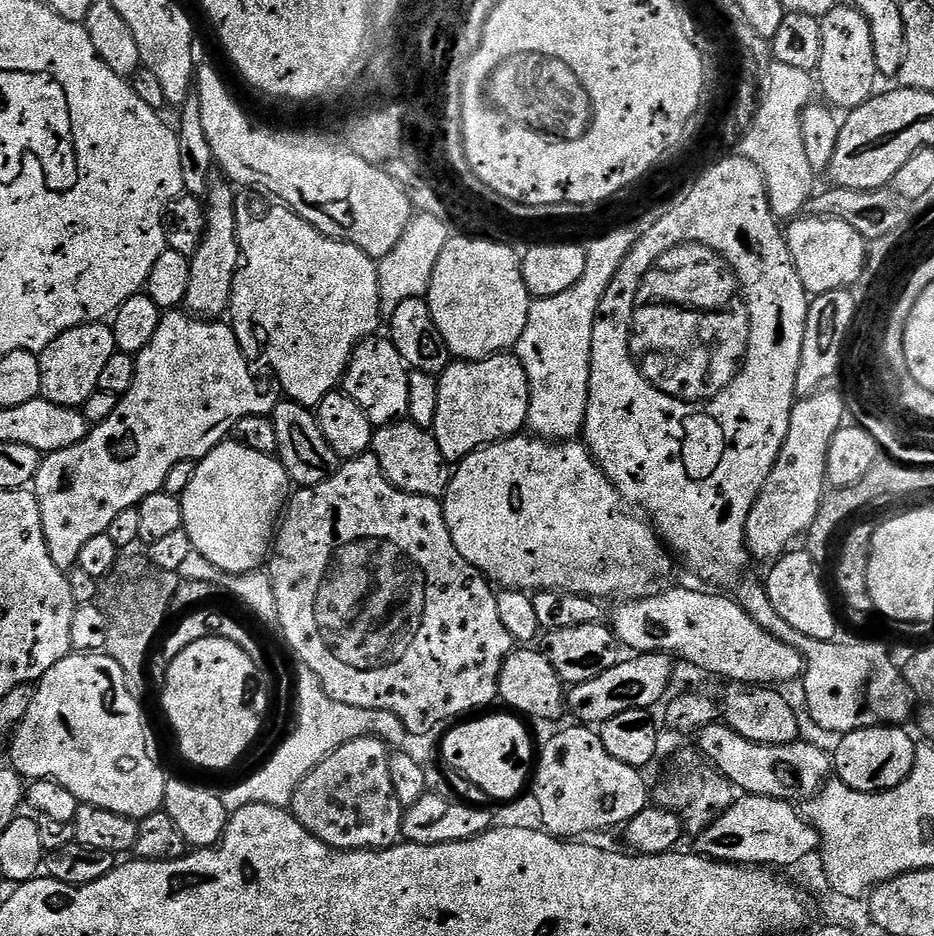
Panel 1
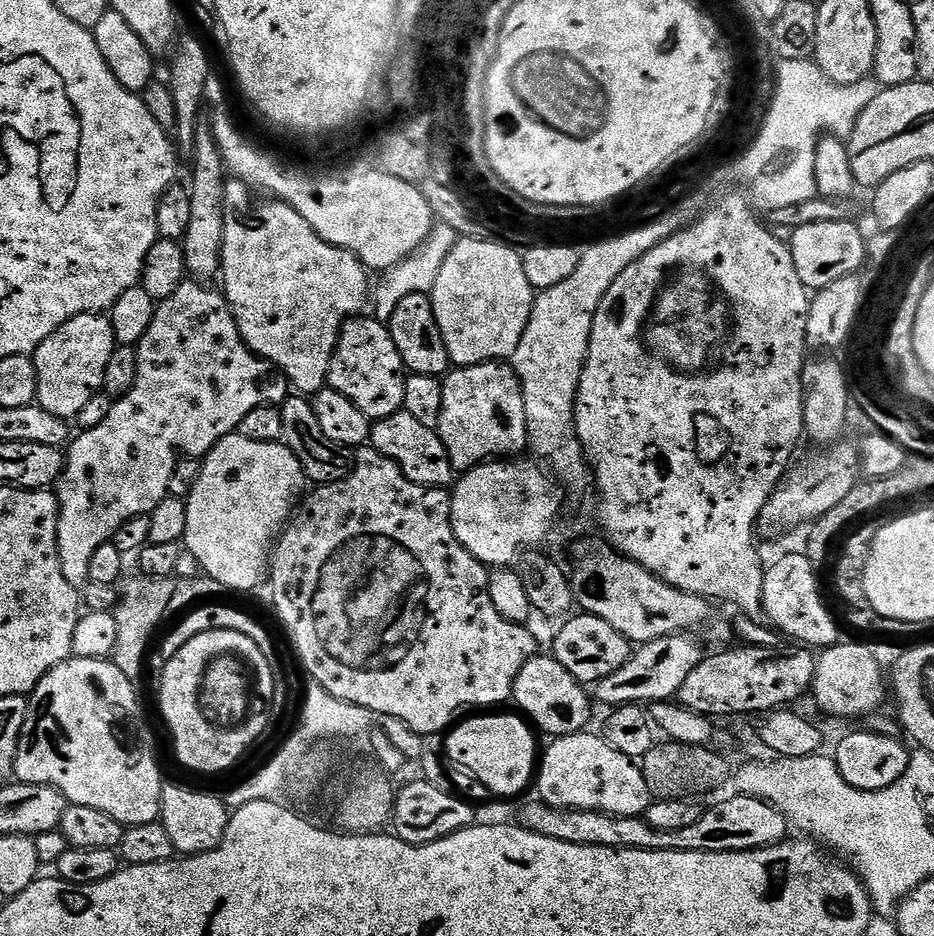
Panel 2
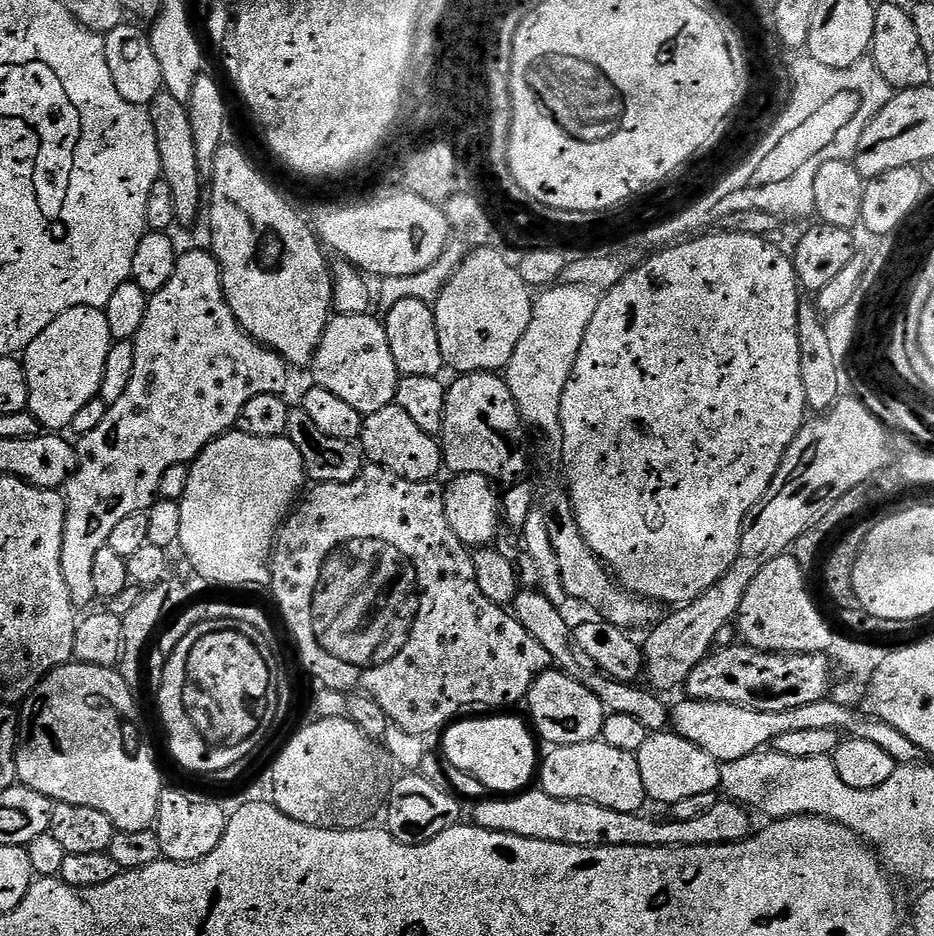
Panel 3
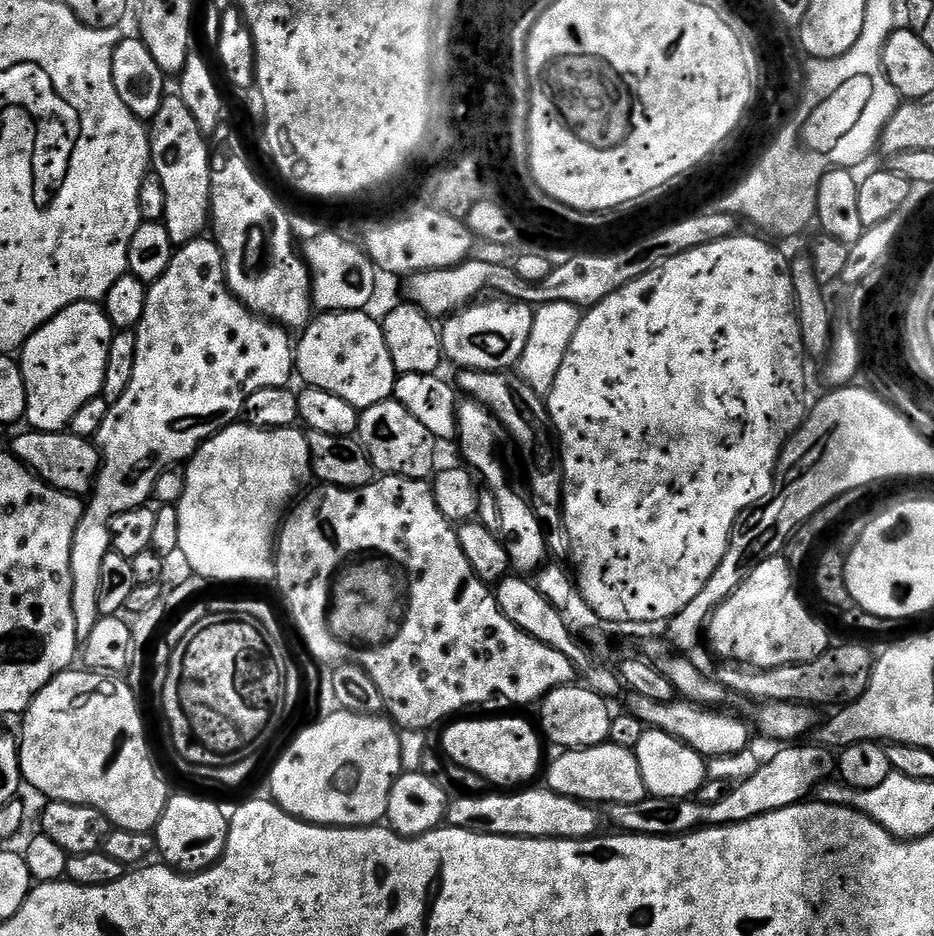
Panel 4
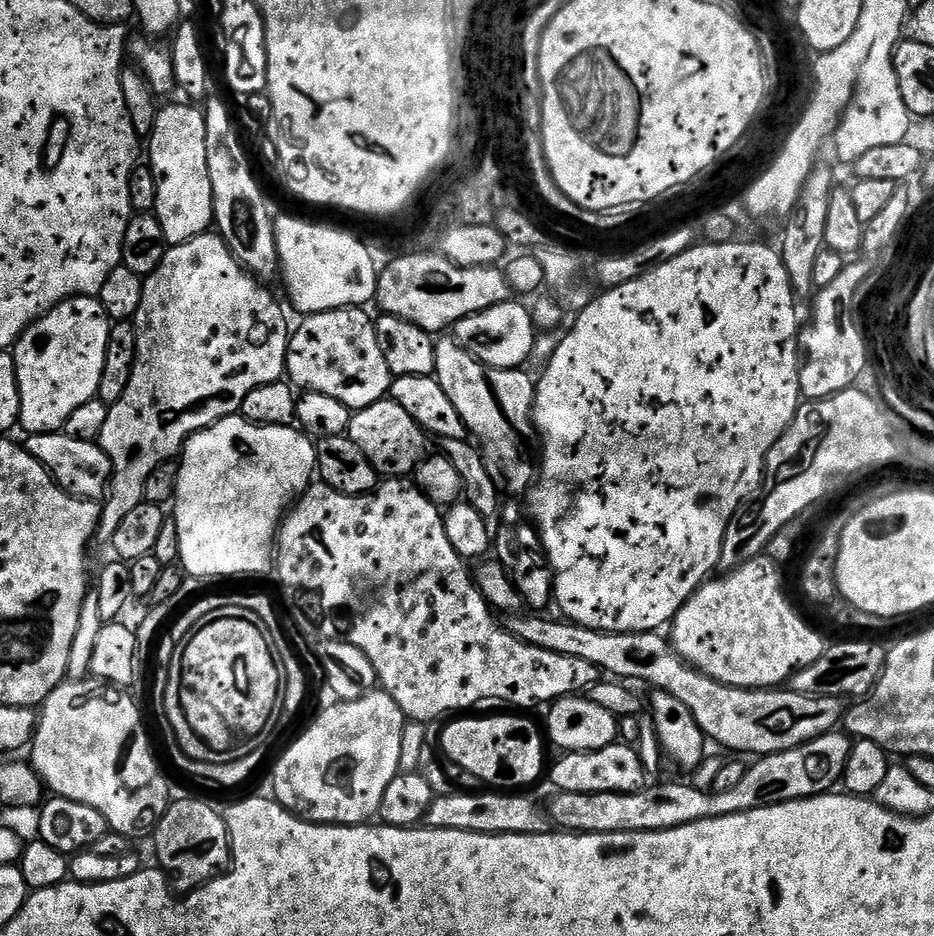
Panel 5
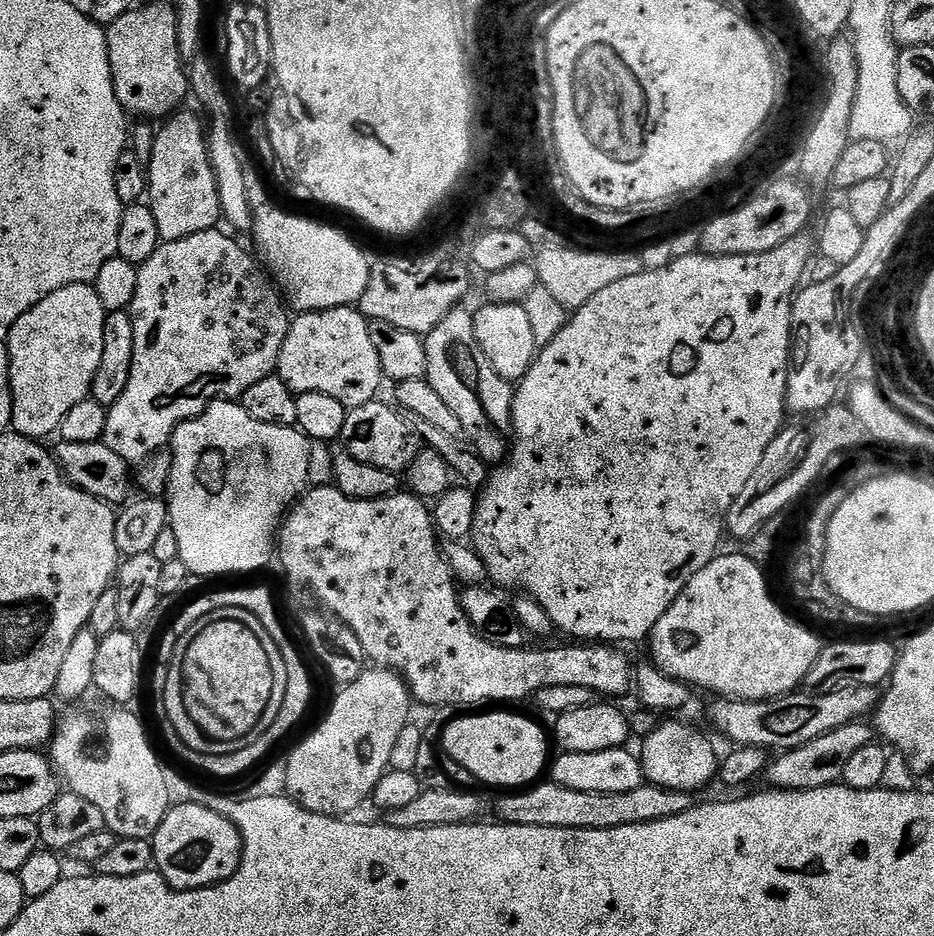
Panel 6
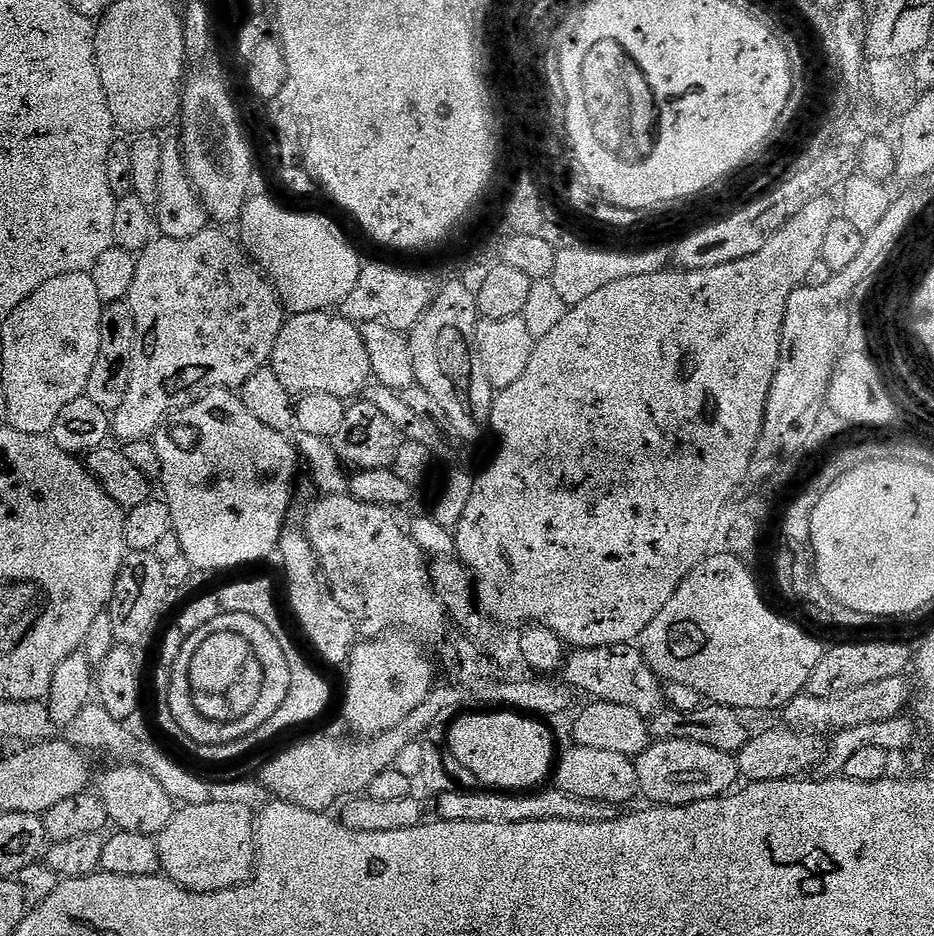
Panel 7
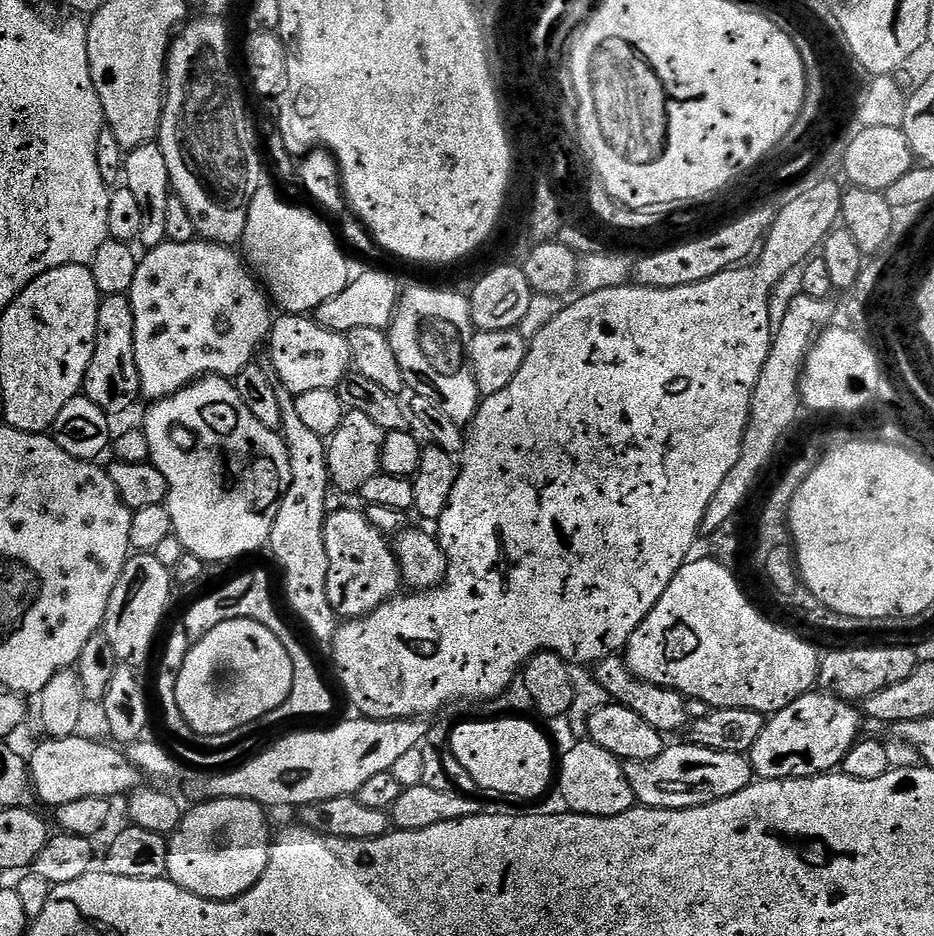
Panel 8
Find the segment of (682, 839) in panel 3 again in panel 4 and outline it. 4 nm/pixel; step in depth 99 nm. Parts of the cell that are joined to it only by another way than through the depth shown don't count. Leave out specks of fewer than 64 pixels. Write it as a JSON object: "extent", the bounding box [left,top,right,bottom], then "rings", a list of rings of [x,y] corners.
{"extent":[447,786,601,840],"rings":[[[536,786],[509,791],[509,796],[461,795],[461,800],[449,803],[447,823],[453,828],[471,828],[492,836],[527,836],[530,840],[589,840],[601,831],[592,804],[563,796],[547,786],[532,787]]]}

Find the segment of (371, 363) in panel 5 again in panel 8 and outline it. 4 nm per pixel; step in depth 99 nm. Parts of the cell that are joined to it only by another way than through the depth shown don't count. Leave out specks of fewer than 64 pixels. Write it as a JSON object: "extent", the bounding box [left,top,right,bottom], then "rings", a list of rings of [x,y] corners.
{"extent":[267,314,352,397],"rings":[[[304,314],[277,315],[268,333],[267,348],[272,359],[271,371],[279,387],[291,392],[293,397],[306,394],[306,390],[336,390],[352,368],[347,339],[339,332],[326,330],[315,319]]]}

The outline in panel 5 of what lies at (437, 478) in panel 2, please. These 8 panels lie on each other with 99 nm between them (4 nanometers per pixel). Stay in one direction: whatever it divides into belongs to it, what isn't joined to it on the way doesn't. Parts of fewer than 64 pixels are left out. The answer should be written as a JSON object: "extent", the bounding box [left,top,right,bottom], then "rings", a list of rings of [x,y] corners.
{"extent":[346,398,426,478],"rings":[[[391,398],[374,402],[374,406],[353,411],[346,434],[356,443],[358,450],[366,454],[368,461],[384,478],[404,478],[415,473],[420,461],[426,455],[424,429],[419,428],[414,418],[410,418],[410,414],[406,414],[406,410],[402,410],[402,406],[395,404]]]}

